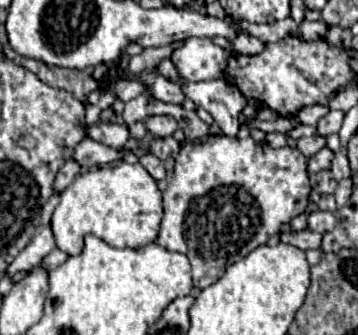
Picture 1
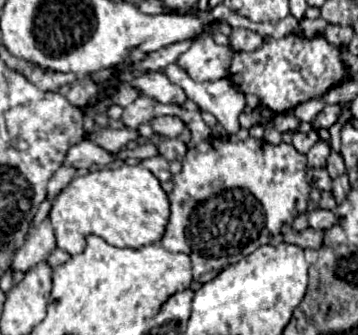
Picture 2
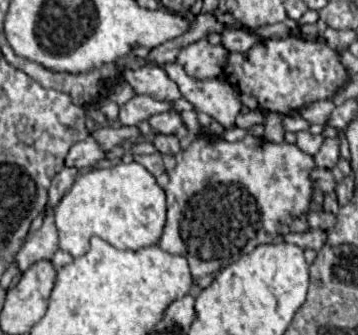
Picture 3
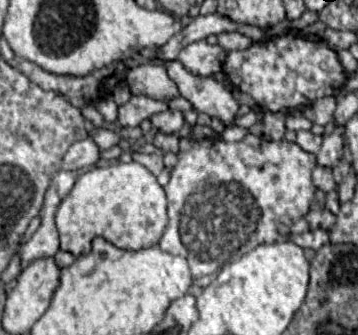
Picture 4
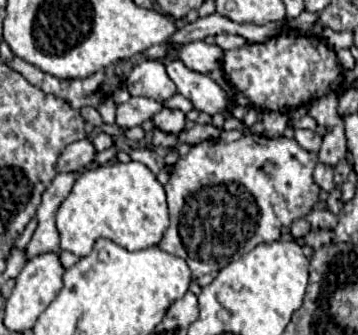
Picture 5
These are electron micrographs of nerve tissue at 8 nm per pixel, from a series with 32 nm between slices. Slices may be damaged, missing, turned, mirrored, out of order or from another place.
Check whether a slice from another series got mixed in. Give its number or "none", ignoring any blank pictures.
none

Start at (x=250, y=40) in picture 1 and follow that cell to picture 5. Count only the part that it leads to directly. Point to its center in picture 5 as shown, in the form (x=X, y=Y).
(x=226, y=42)

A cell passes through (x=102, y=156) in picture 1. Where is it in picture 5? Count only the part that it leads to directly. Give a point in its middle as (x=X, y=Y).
(x=77, y=157)

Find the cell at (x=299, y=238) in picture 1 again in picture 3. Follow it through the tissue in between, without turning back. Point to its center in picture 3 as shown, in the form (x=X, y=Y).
(x=316, y=240)

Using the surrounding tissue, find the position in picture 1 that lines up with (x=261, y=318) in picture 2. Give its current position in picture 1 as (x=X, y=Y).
(x=262, y=323)

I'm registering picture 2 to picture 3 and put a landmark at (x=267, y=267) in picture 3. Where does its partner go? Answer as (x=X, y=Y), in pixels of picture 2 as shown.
(x=268, y=265)

